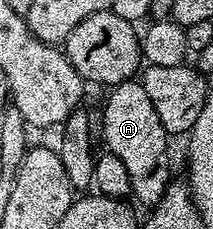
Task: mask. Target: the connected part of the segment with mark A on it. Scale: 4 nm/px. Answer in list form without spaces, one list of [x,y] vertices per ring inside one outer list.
[[[143,82],[120,83],[107,94],[108,100],[104,103],[104,143],[108,146],[105,147],[107,154],[120,158],[126,173],[130,173],[131,198],[136,198],[144,209],[151,209],[163,201],[173,178],[172,167],[168,164],[168,130],[162,121],[158,121],[158,112],[150,102]]]

